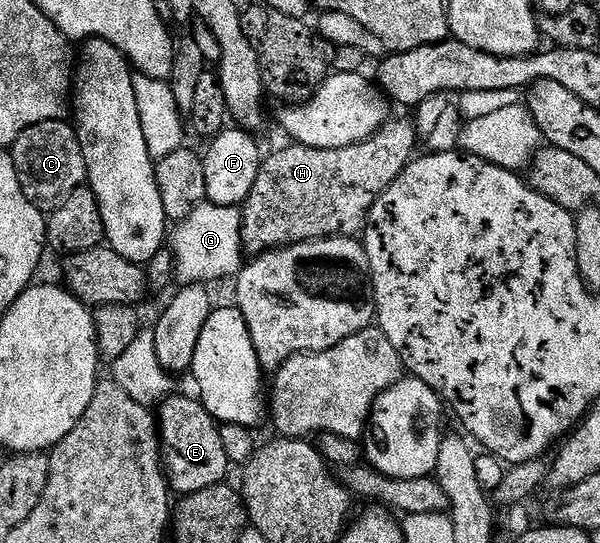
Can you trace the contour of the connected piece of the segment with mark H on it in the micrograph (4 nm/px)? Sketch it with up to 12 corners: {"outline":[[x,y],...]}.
{"outline":[[412,120],[264,158],[241,247],[357,237],[414,160]]}

